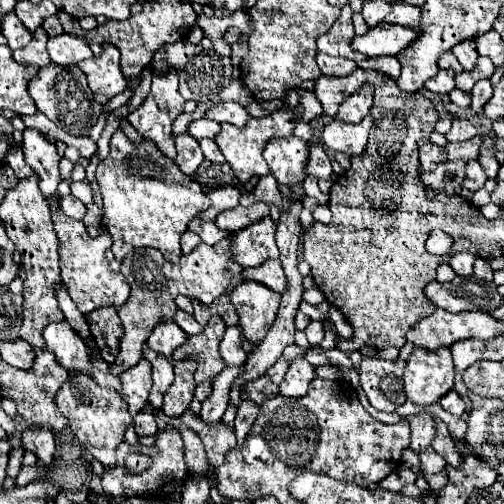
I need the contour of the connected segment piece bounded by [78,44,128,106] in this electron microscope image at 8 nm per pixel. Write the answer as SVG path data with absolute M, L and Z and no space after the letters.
M110 44L104 46L102 56L78 62L78 66L84 70L88 86L92 86L92 92L96 94L96 102L102 106L128 88L126 76L120 70L120 52Z

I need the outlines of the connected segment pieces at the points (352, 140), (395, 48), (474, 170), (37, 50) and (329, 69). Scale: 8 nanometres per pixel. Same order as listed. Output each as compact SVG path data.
M368 116L360 124L348 124L342 120L332 120L324 132L322 140L328 148L336 152L344 152L350 156L358 156L364 152L366 142L368 142L368 132L374 124L374 118Z
M378 24L370 28L364 36L356 36L352 40L352 48L366 54L366 56L398 56L408 44L418 38L418 32L406 26L392 26L392 24Z
M478 160L468 162L466 178L464 178L464 188L468 188L470 192L476 192L476 190L480 190L484 186L486 180L488 180L488 176L486 176L484 168L480 166L480 162Z
M36 28L36 32L32 34L32 40L30 44L26 44L24 48L12 52L12 58L20 64L30 64L30 66L48 66L50 64L50 58L48 58L48 52L46 52L46 40L48 40L48 34L44 28Z
M318 52L316 62L324 76L348 76L350 72L356 70L356 62L346 60L346 58L334 58L324 52Z

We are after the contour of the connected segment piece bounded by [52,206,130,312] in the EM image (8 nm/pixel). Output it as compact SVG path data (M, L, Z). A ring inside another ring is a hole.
M60 206L52 214L52 220L54 220L54 228L58 232L58 240L60 240L62 282L66 284L66 288L68 288L72 300L76 302L78 310L80 312L94 312L96 308L104 308L104 306L114 306L114 308L122 306L130 296L130 284L120 272L114 272L108 266L108 260L106 260L104 252L112 244L110 236L102 234L98 238L90 238L84 222L68 218L60 210Z

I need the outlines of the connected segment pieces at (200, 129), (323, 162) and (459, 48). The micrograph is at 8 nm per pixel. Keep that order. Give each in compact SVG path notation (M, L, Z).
M200 118L200 120L194 120L194 122L188 126L188 132L190 132L196 140L214 138L214 136L220 132L220 124L218 124L218 122L212 122L212 120L208 120L208 118Z
M316 136L310 142L310 158L306 166L306 174L312 174L316 178L330 178L332 176L332 166L330 160L322 148L322 144L316 140Z
M464 40L464 42L456 44L450 52L458 58L458 62L462 64L462 68L464 68L466 72L470 72L470 70L476 66L478 52L476 52L476 46L474 46L472 40Z

